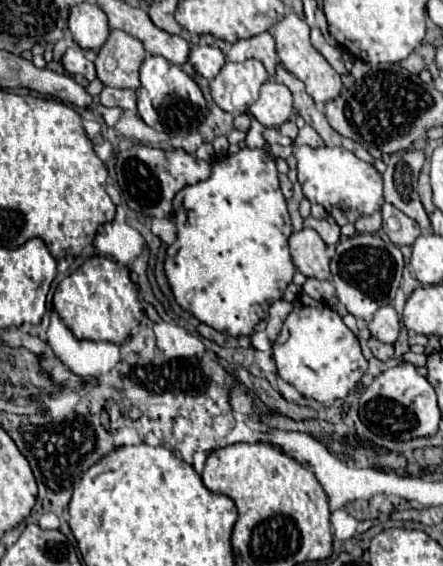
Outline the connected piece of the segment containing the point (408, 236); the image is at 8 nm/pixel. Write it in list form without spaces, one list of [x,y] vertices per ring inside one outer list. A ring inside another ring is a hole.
[[[384,203],[381,209],[382,229],[390,237],[390,241],[398,247],[412,245],[416,237],[422,233],[416,221],[412,221],[408,215],[404,215],[400,209],[392,207],[392,203]]]

